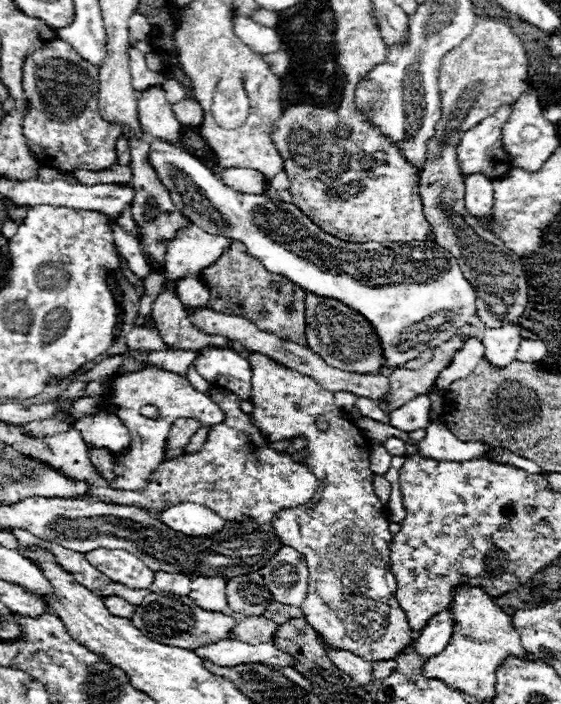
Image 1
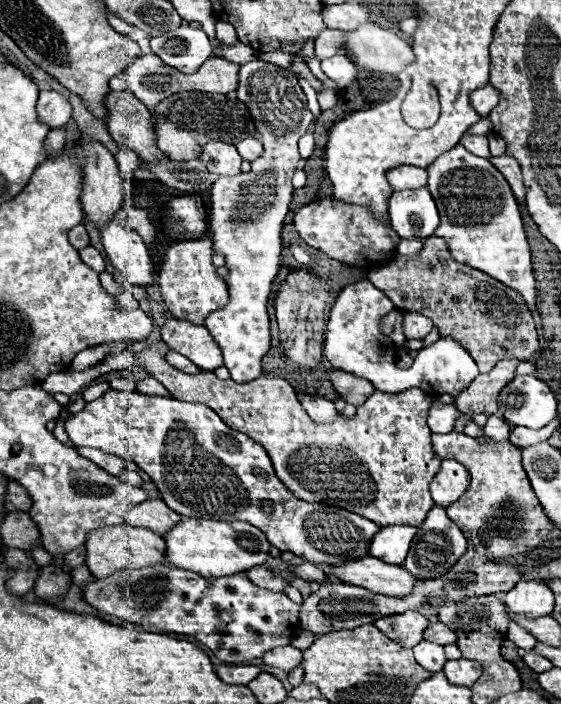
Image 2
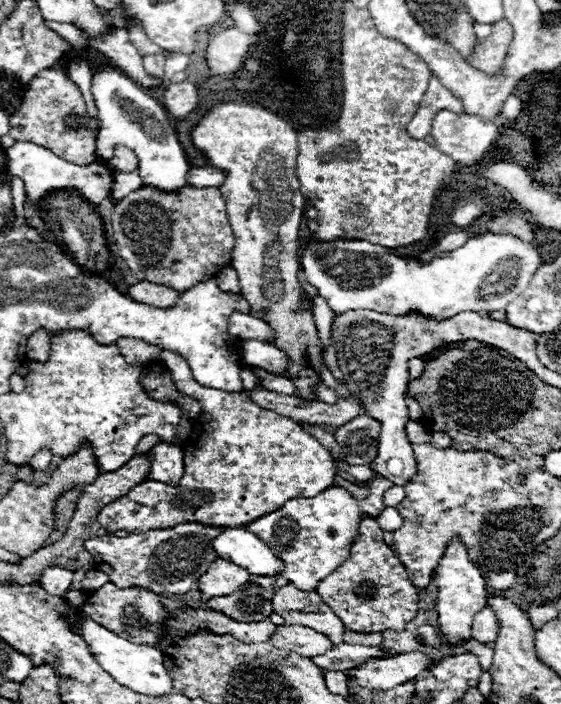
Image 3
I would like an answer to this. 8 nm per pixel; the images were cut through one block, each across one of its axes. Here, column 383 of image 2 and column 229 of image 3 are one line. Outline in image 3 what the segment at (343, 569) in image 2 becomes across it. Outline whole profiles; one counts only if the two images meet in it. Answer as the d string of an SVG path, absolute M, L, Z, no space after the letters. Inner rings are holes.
M218 558L216 562L212 562L208 566L206 574L200 576L200 580L198 580L202 600L206 602L212 596L228 596L228 594L236 592L242 584L246 584L248 578L250 578L250 574L244 568Z

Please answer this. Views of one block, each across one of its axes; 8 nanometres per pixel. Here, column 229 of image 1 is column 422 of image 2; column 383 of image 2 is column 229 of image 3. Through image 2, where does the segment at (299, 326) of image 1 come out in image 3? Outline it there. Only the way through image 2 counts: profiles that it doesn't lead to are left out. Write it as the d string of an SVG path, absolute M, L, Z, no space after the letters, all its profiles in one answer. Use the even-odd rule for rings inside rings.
M224 268L218 276L216 276L216 282L222 290L226 292L240 292L240 286L238 286L238 276L236 276L236 270L234 268Z

